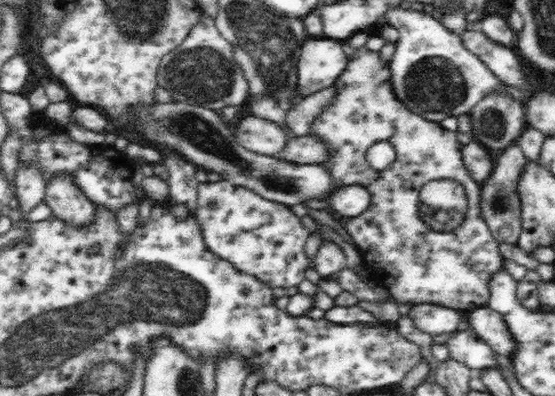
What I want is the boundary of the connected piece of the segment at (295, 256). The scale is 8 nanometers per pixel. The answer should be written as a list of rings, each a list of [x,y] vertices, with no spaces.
[[[226,179],[217,183],[199,183],[197,198],[198,207],[194,218],[197,219],[203,243],[211,253],[229,262],[237,271],[259,279],[271,288],[296,287],[304,281],[304,273],[310,267],[310,259],[302,249],[306,247],[310,232],[302,224],[300,217],[296,217],[287,205],[263,198],[246,187],[229,183]]]

